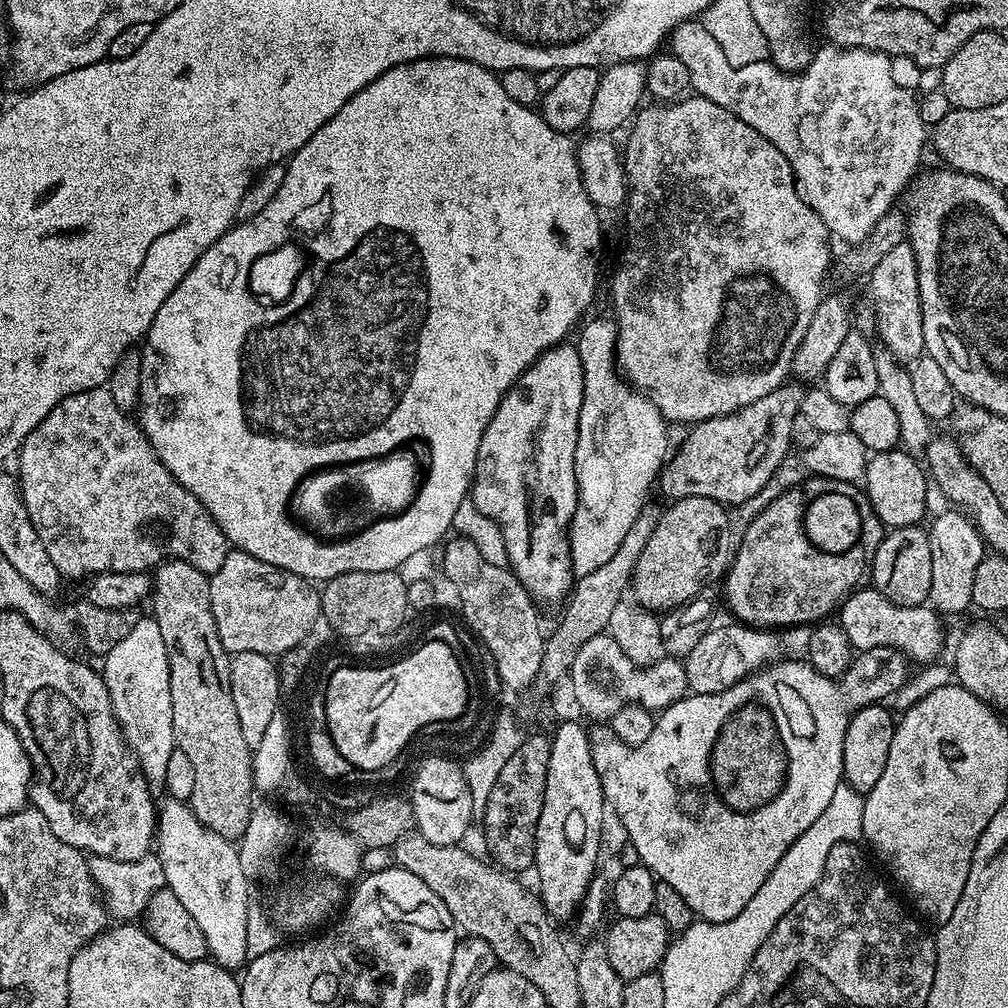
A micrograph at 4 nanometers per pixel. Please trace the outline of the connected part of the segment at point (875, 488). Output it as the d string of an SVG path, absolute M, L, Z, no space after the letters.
M891 448L889 452L873 452L867 457L862 477L862 485L868 491L868 500L876 511L876 516L885 524L885 529L905 528L911 524L919 525L924 511L928 508L928 488L930 480L915 455Z

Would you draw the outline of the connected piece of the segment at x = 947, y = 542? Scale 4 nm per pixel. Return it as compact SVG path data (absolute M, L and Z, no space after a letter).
M948 511L952 512L934 517L932 525L927 525L926 528L930 538L931 559L930 594L927 603L945 617L973 607L974 570L978 570L978 562L982 562L986 555L986 545L976 525L963 512Z

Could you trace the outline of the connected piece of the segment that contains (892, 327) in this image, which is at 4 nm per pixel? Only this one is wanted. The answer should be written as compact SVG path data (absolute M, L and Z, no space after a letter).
M905 242L888 251L866 277L867 299L876 315L875 335L891 356L901 362L914 362L925 355L922 334L922 302L918 294L918 266L912 245Z

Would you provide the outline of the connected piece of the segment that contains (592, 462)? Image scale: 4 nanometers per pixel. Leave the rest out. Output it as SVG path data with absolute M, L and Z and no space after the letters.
M615 319L590 320L579 329L580 340L575 341L584 371L578 446L574 450L580 497L568 530L572 570L577 577L590 574L598 570L598 566L610 562L622 538L630 531L634 518L638 518L644 509L649 499L648 491L651 488L653 491L669 455L669 425L664 416L654 402L643 392L635 391L617 369Z

